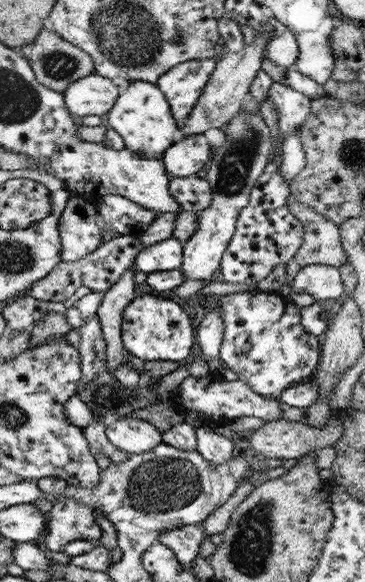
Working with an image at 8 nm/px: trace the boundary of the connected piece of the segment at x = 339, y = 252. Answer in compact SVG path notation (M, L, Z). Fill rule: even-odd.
M298 200L290 204L290 209L304 225L304 241L294 259L286 265L286 284L292 287L294 276L308 265L320 264L339 268L348 262L339 226Z

